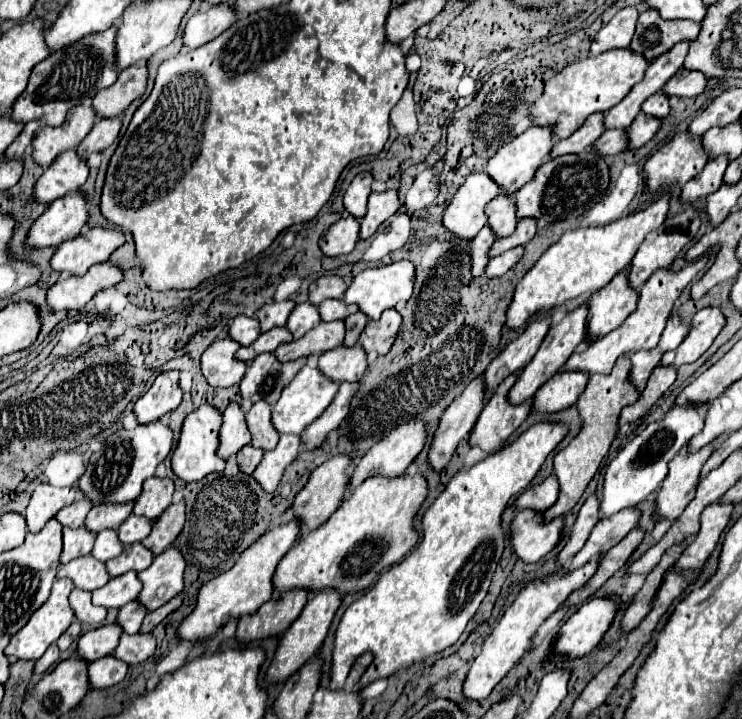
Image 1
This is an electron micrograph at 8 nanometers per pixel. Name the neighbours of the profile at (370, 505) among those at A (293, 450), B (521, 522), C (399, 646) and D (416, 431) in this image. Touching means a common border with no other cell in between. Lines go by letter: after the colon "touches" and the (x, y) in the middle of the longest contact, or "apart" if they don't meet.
A: apart
B: apart
C: touches (383, 572)
D: touches (378, 475)

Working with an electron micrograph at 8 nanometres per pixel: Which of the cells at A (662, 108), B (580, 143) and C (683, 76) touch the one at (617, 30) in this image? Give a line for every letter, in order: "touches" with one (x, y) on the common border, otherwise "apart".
A: apart
B: apart
C: apart

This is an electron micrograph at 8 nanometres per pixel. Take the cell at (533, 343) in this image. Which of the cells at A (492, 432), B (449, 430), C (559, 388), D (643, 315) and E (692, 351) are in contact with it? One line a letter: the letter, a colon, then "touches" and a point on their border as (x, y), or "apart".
A: touches (498, 386)
B: touches (483, 389)
C: apart
D: apart
E: apart

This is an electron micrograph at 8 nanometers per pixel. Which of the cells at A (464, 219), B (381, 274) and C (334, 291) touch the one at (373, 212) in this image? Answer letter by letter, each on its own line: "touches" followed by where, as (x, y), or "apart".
A: apart
B: apart
C: apart

